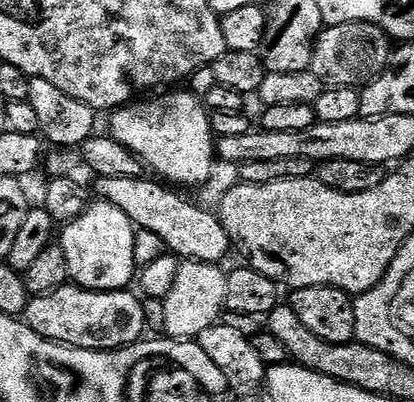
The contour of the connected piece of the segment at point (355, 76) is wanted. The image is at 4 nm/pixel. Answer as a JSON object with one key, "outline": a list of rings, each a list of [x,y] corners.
{"outline":[[[373,21],[327,25],[318,34],[309,70],[322,80],[323,86],[365,87],[375,81],[390,61],[392,42],[381,24]]]}

